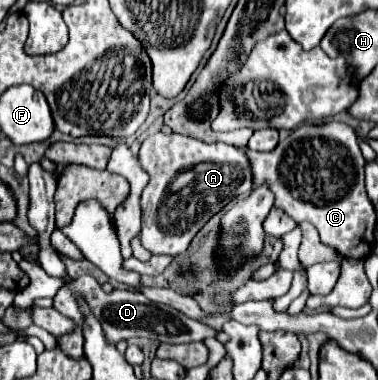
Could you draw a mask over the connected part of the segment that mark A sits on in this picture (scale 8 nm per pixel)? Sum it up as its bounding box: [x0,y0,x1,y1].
[139,133,253,255]

